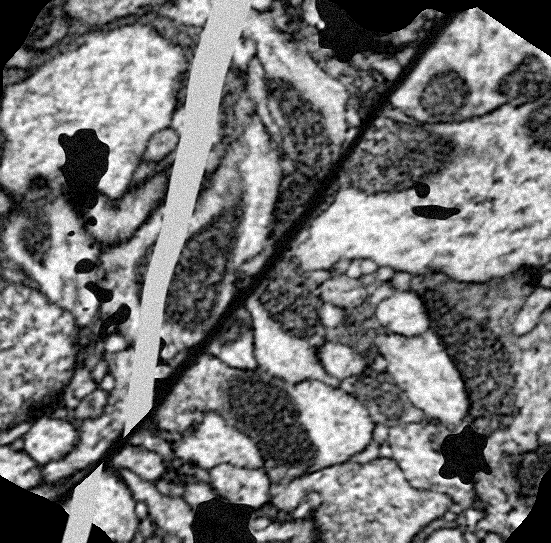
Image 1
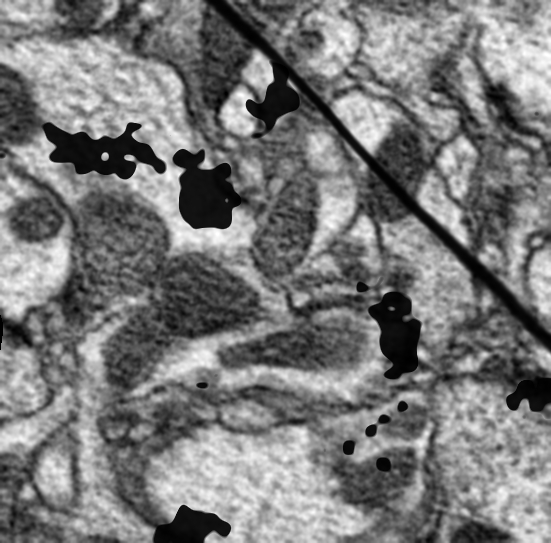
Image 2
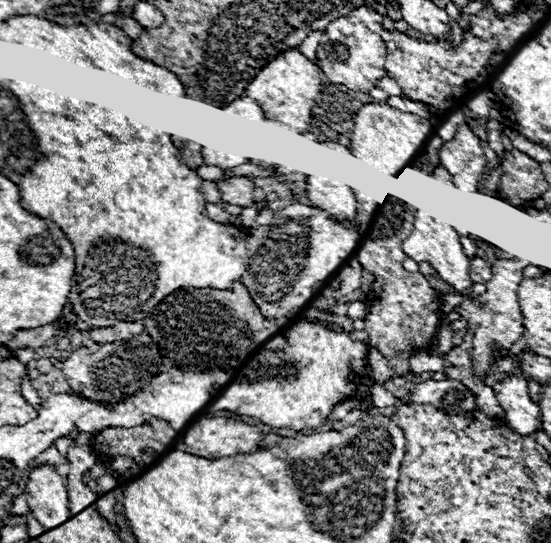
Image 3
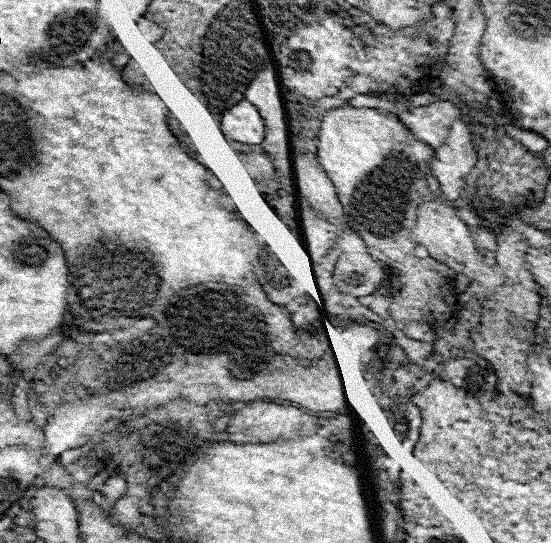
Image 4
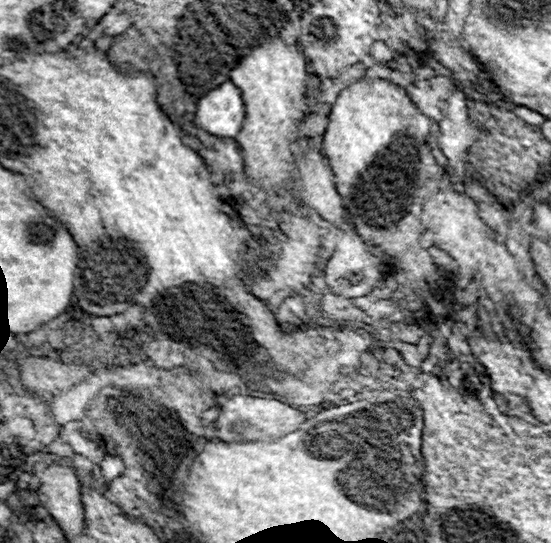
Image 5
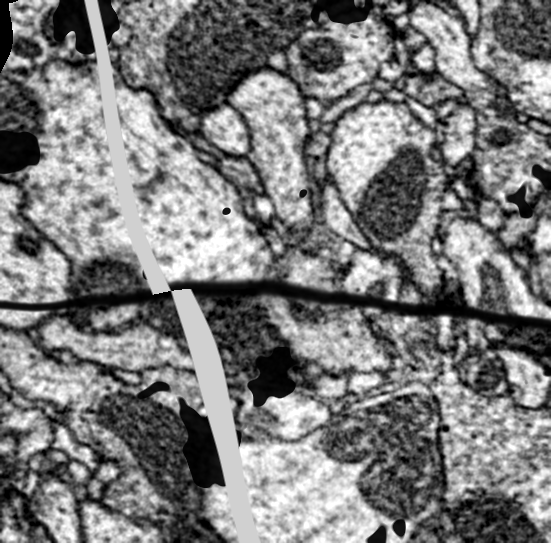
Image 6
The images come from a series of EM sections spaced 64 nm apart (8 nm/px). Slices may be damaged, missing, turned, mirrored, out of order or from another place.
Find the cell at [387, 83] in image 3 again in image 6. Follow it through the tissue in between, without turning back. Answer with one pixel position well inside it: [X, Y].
[391, 71]

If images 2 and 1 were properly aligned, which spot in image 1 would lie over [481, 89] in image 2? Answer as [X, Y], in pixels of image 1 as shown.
[296, 542]

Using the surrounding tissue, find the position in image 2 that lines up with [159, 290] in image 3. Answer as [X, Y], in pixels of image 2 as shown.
[167, 263]

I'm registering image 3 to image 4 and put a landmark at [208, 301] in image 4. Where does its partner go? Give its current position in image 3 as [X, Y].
[195, 313]

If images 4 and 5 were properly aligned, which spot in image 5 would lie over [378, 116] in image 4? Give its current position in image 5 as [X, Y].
[389, 87]

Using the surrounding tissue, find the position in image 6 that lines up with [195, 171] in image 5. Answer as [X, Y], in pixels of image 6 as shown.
[220, 187]

